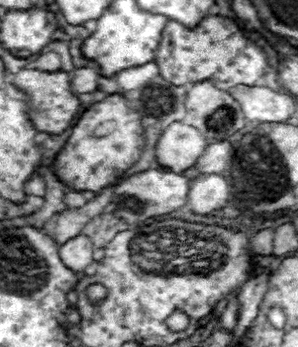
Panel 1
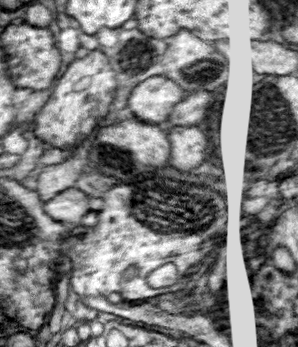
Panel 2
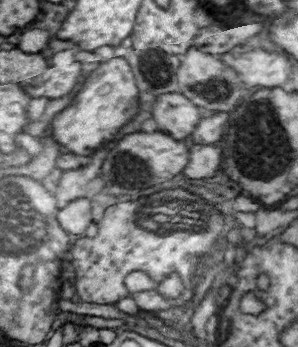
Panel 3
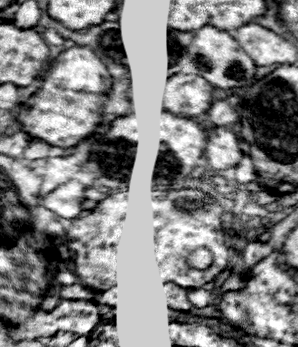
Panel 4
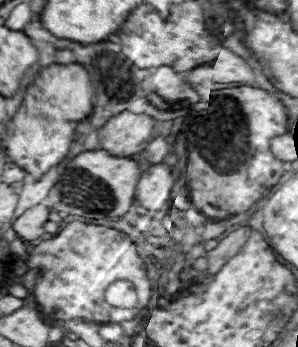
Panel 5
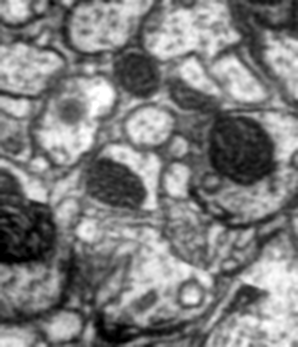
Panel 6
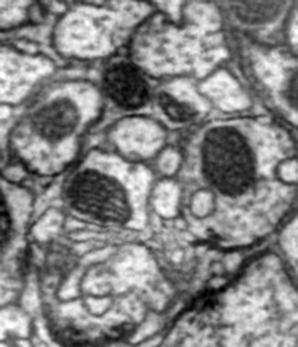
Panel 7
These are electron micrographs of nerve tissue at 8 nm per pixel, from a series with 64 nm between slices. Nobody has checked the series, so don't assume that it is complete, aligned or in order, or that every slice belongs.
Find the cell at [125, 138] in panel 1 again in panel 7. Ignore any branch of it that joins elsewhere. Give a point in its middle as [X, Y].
[50, 136]

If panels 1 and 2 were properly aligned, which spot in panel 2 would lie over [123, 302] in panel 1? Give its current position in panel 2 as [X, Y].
[116, 256]

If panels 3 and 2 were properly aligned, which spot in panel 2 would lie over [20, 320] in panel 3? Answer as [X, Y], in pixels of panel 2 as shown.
[19, 303]

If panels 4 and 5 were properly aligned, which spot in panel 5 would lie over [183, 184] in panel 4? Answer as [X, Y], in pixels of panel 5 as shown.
[116, 218]

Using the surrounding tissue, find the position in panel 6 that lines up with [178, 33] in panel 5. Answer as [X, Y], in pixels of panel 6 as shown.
[205, 14]

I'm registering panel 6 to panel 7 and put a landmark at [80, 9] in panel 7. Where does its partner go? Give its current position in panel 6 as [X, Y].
[85, 3]

